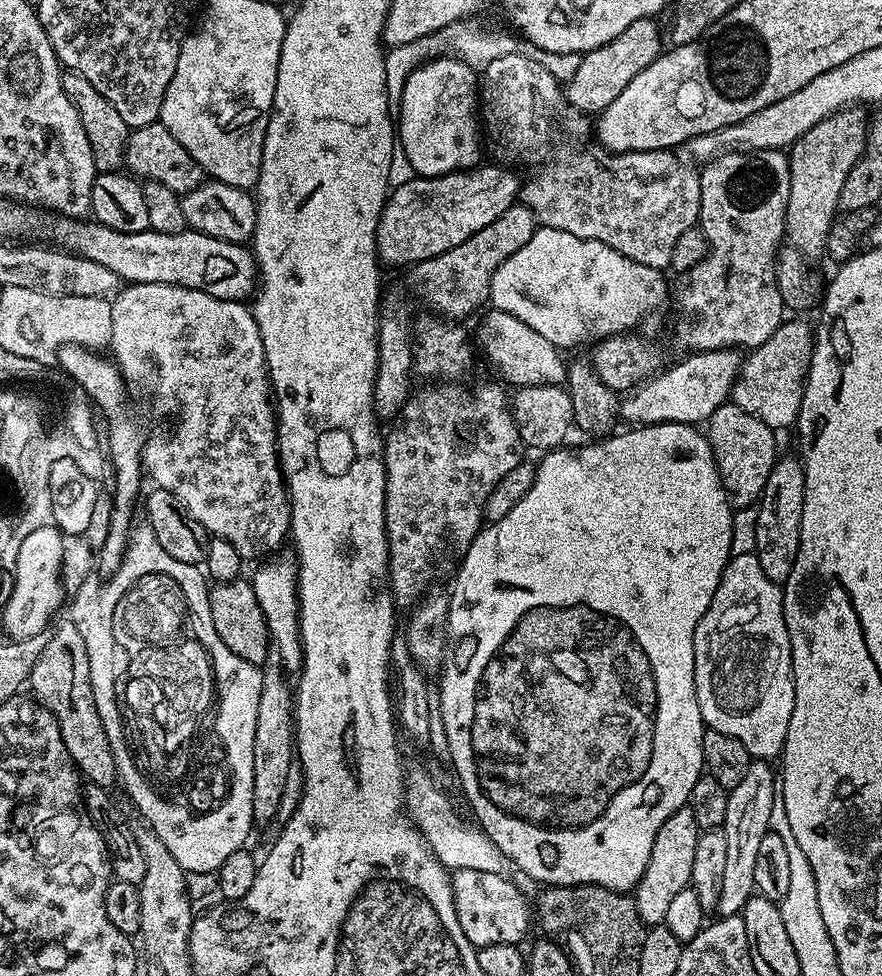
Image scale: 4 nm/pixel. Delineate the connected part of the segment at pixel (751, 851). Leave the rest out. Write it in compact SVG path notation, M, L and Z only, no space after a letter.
M753 759L746 774L742 774L742 782L729 791L726 818L722 825L726 838L726 867L722 873L722 894L716 903L716 912L720 916L743 913L746 902L756 892L754 862L758 862L758 845L771 829L770 814L778 803L778 780L772 777L772 766Z

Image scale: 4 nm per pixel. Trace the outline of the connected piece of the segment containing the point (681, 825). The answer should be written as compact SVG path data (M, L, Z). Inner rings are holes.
M690 806L679 808L659 827L658 834L655 835L650 860L647 862L646 870L636 884L632 896L638 915L645 925L655 926L663 923L671 899L680 890L691 885L695 847L699 833L700 829Z

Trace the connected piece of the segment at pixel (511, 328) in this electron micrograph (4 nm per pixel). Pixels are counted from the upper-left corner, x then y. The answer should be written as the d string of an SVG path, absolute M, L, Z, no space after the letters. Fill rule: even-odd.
M491 309L488 312L478 330L478 340L491 366L506 381L516 388L530 385L560 386L567 381L567 363L562 360L563 355L554 344L505 311Z

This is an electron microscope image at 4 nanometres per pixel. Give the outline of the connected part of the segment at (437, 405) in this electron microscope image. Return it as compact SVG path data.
M444 382L441 383L439 386L440 388L428 388L425 390L421 396L413 395L411 399L407 401L403 405L402 408L402 419L399 421L401 422L400 425L397 426L396 429L393 430L392 433L387 433L386 439L384 440L384 473L386 474L386 490L384 491L384 529L388 531L388 579L390 581L390 587L392 590L392 595L394 597L395 603L399 605L401 609L402 607L405 610L411 609L413 605L417 603L429 591L428 588L431 586L432 583L436 580L436 575L444 576L453 571L454 566L459 565L460 561L463 560L464 555L470 550L470 546L474 542L474 538L478 533L480 533L481 528L485 527L486 524L486 517L485 517L485 504L488 499L490 499L492 491L495 490L496 484L502 481L502 478L506 477L506 475L510 474L515 467L518 467L522 463L522 457L520 457L520 448L522 449L522 441L520 439L520 432L516 428L516 417L510 407L510 400L509 397L506 395L504 397L504 392L502 389L499 388L496 384L484 384L481 388L476 388L473 392L467 392L464 388L459 388L461 385L456 382Z

